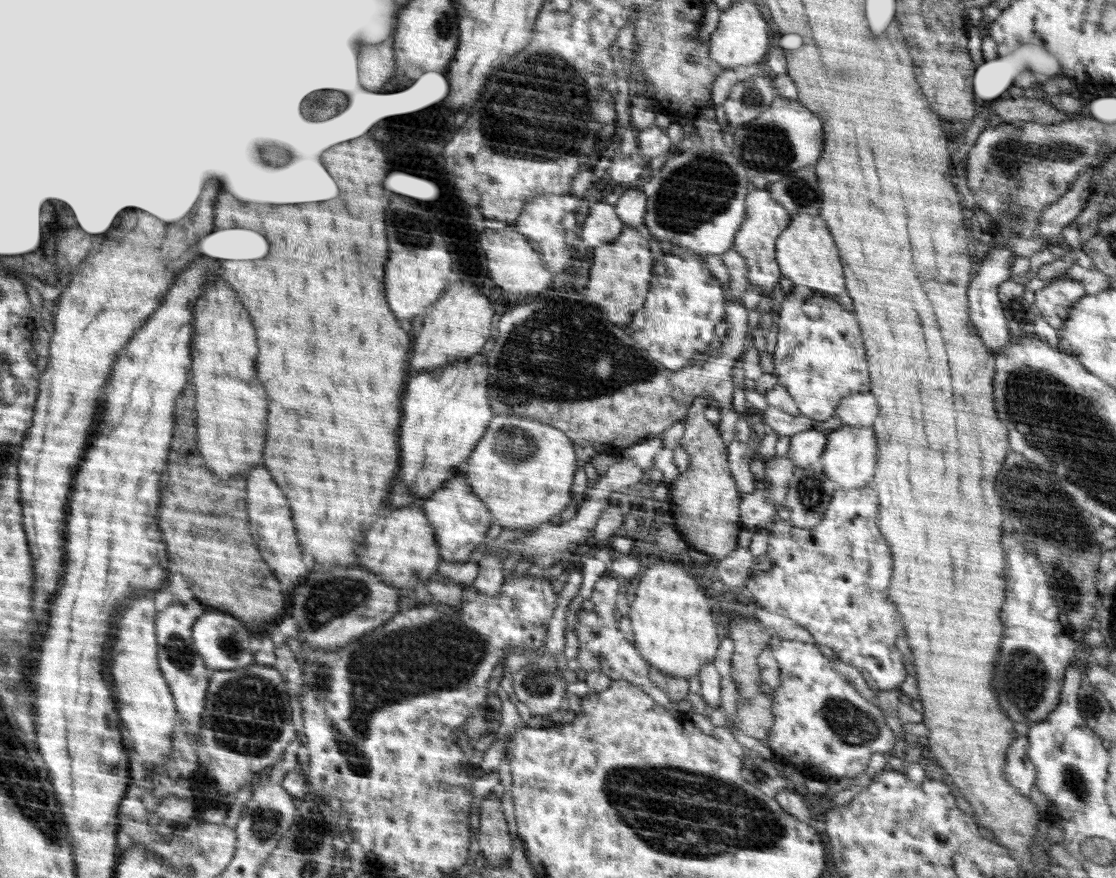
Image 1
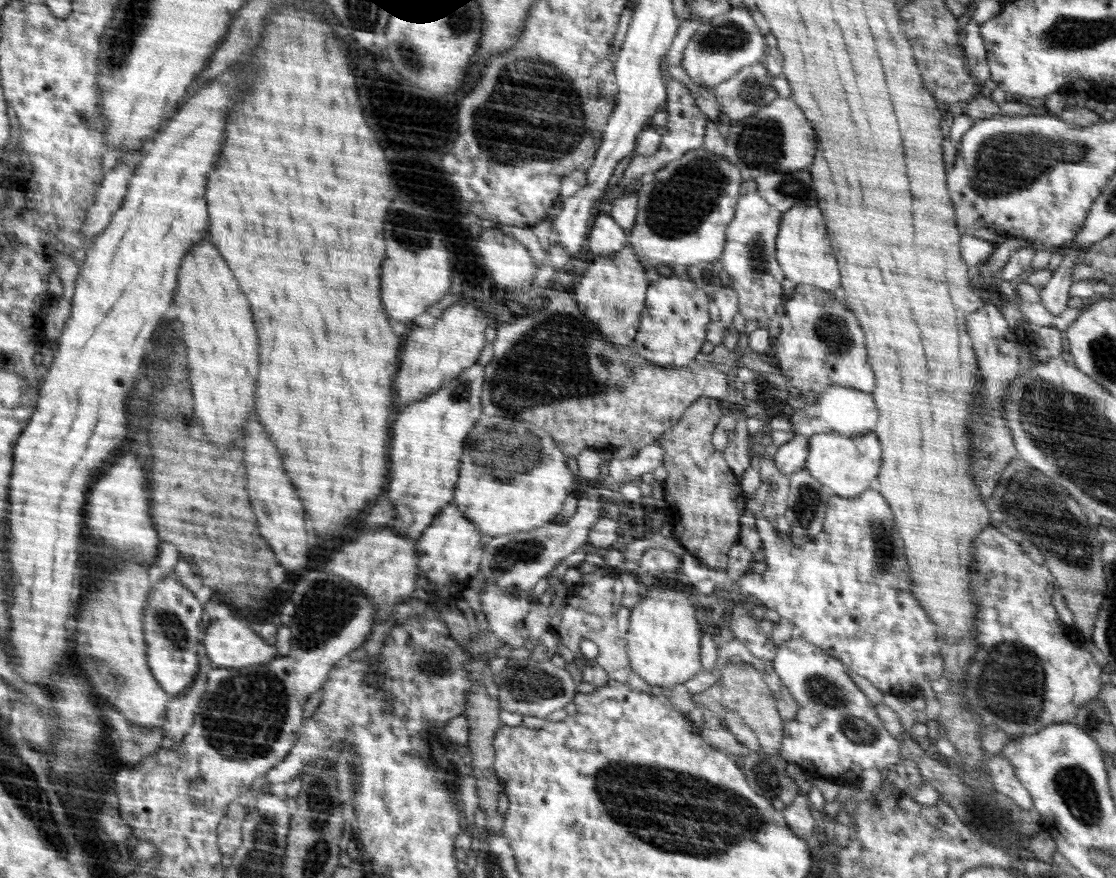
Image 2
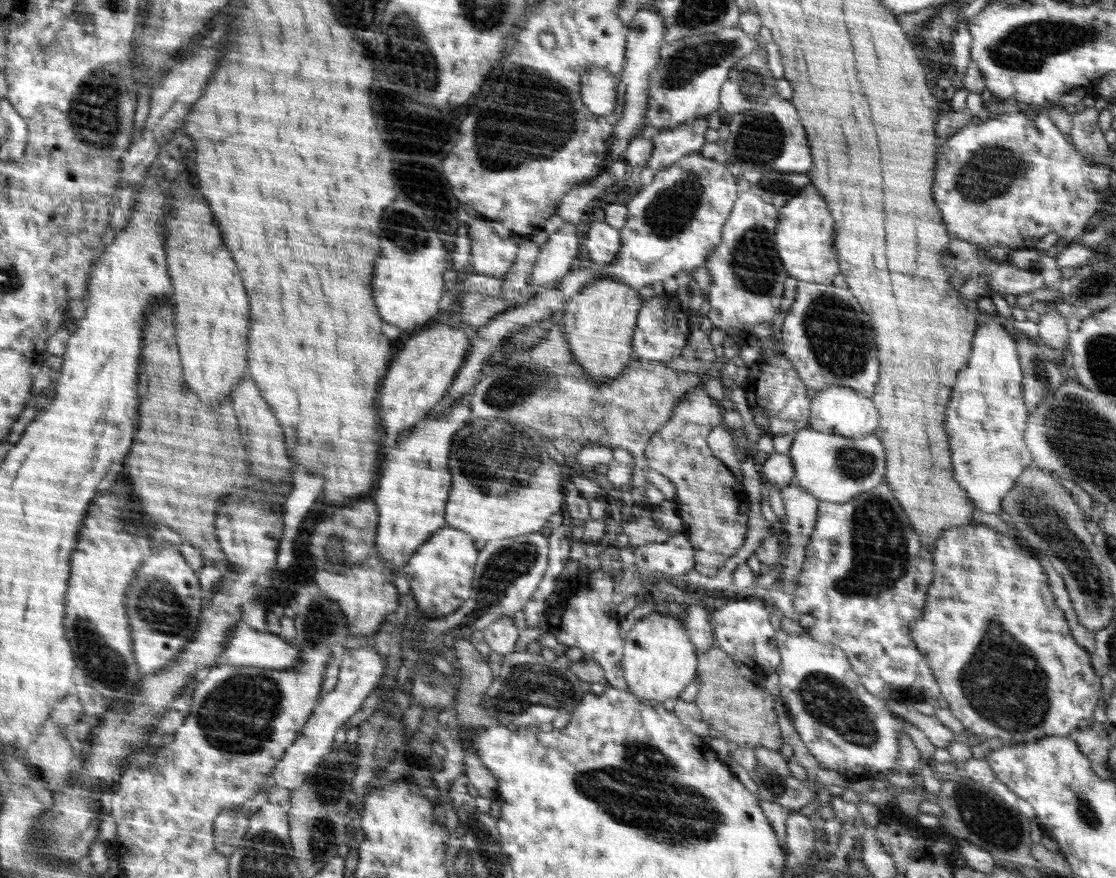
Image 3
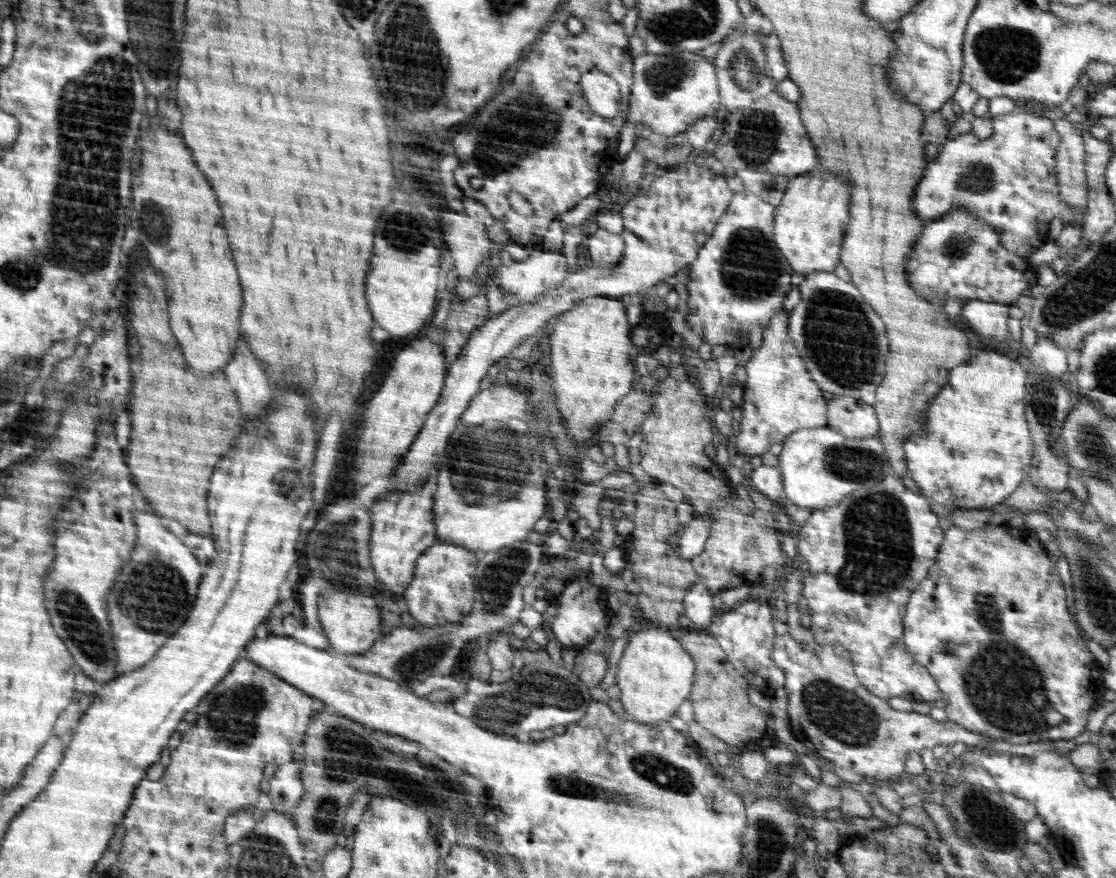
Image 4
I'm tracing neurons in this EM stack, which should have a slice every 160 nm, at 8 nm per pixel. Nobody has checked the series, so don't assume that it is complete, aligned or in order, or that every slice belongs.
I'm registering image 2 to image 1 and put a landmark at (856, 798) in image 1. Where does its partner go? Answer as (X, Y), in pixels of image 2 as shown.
(856, 798)

